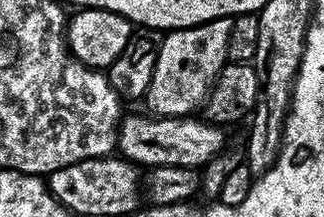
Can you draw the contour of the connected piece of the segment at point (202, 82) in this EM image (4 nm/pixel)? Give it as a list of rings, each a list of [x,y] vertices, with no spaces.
[[[234,18],[208,20],[199,26],[171,30],[163,37],[160,52],[156,56],[156,72],[152,72],[152,84],[144,95],[145,109],[159,118],[184,118],[195,113],[203,105],[210,89],[228,65],[229,36]]]

